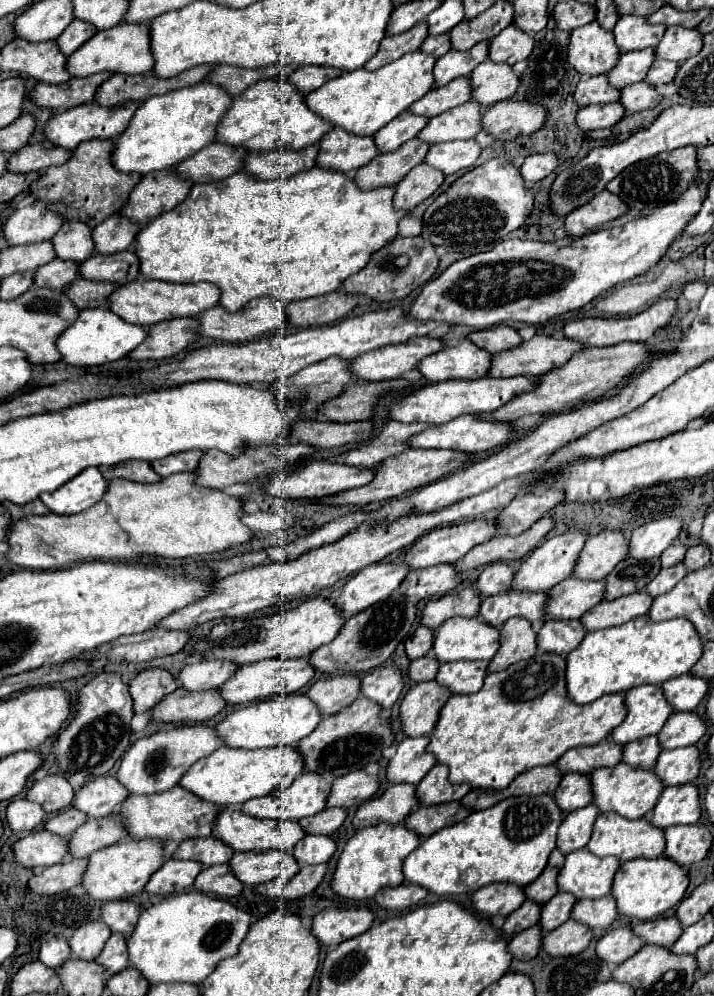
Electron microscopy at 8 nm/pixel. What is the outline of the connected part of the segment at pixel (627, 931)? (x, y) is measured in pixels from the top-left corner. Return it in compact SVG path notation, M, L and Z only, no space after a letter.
M613 928L605 936L597 940L595 952L597 958L609 964L621 964L631 958L637 950L641 950L643 942L631 934L631 928Z

